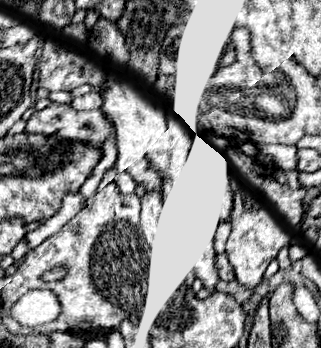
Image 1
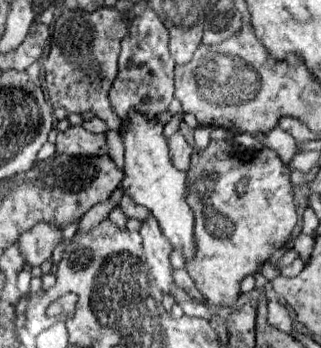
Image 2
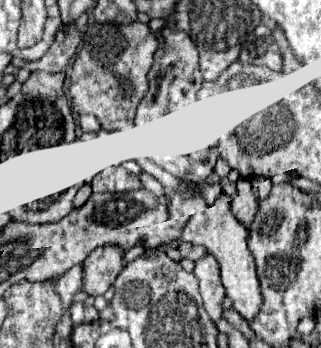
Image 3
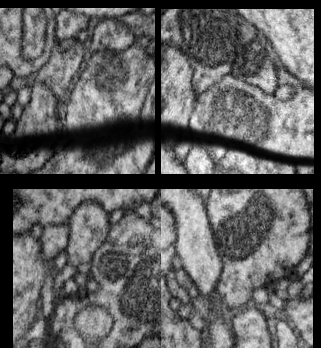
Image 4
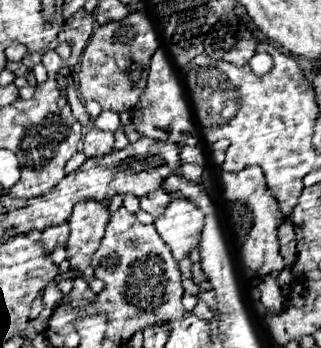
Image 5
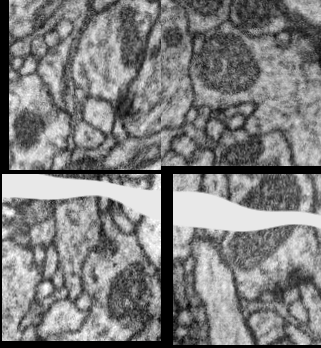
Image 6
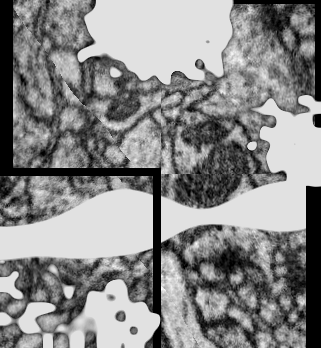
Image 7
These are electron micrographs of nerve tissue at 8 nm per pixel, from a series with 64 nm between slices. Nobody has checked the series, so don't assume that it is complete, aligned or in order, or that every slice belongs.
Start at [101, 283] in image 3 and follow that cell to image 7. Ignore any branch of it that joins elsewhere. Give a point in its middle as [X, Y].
[55, 208]

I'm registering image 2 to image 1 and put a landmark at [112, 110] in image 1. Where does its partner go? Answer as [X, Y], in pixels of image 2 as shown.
[117, 132]

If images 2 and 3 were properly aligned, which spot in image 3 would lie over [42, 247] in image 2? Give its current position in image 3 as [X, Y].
[97, 278]

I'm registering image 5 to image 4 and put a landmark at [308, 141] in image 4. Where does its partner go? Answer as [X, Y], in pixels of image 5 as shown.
[284, 120]

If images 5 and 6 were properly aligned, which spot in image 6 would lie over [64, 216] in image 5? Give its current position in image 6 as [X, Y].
[45, 223]

